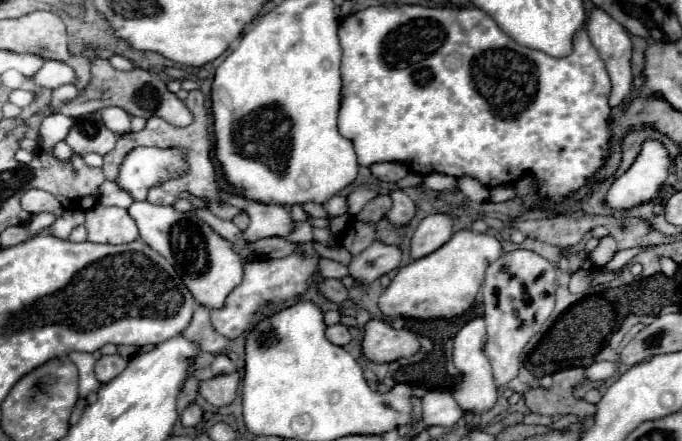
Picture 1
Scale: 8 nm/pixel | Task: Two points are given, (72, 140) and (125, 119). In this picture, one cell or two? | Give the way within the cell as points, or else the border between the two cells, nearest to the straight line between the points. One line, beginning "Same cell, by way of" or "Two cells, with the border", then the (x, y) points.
Two cells, with the border (98, 112), (102, 116), (103, 122), (107, 125), (107, 128), (109, 128), (109, 130), (112, 130), (113, 132), (115, 132), (115, 134), (118, 135)

